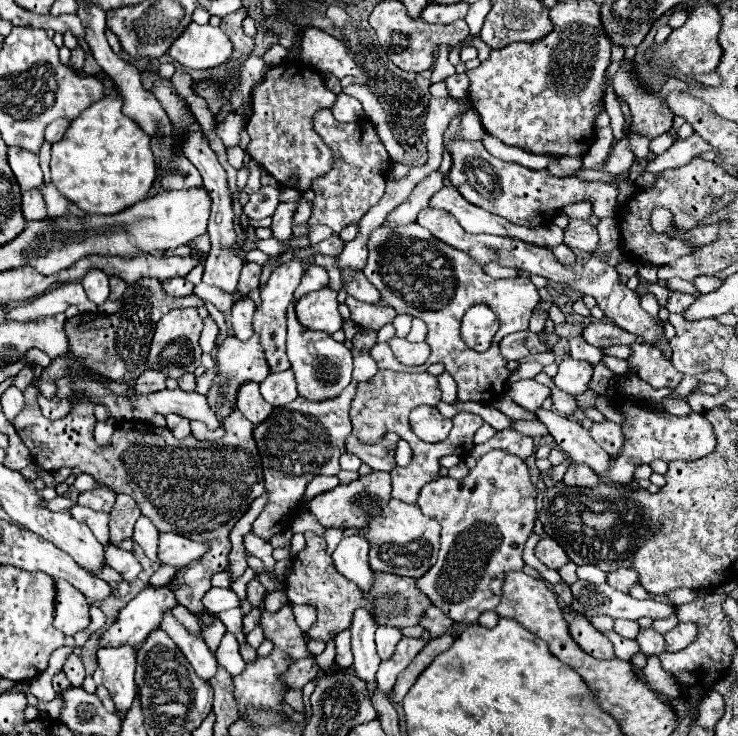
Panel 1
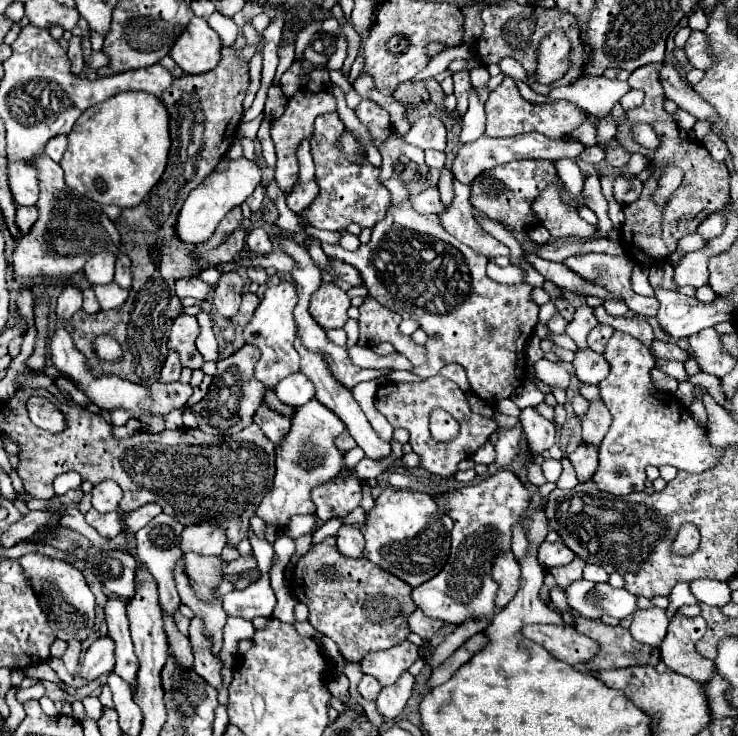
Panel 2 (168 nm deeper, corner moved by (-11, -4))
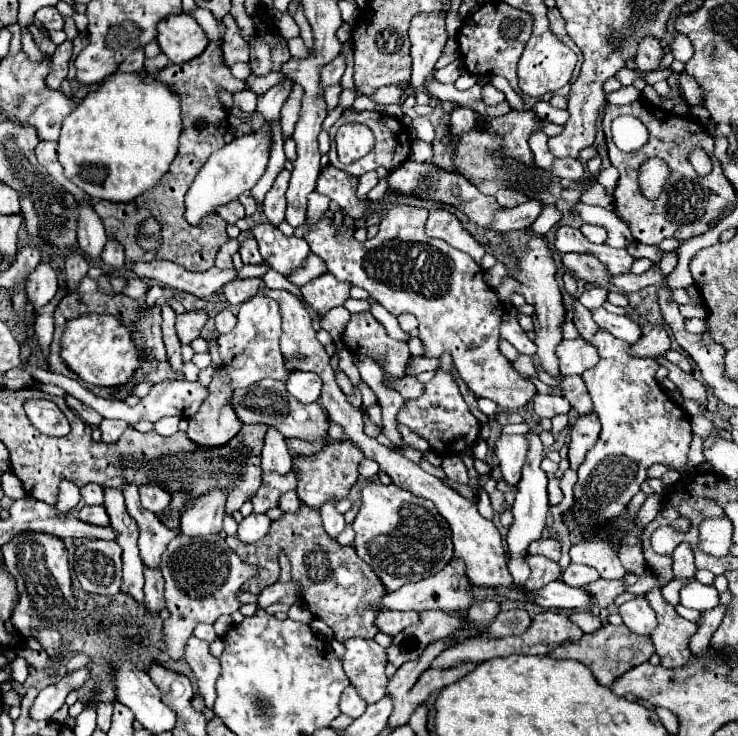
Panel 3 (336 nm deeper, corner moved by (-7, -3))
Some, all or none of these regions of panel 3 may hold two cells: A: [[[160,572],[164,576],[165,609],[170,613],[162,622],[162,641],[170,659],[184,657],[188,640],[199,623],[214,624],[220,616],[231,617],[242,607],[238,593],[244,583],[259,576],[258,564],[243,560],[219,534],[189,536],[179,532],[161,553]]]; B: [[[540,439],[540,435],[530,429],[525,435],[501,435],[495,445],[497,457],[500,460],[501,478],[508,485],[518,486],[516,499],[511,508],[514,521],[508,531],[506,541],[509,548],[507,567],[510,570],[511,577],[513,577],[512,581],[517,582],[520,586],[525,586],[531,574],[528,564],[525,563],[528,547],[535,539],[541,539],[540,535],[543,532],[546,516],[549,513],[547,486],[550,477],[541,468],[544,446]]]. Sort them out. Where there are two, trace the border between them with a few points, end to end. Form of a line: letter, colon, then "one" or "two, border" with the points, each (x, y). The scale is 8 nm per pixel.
A: one
B: two, border (525, 435), (527, 451), (524, 454), (517, 484)

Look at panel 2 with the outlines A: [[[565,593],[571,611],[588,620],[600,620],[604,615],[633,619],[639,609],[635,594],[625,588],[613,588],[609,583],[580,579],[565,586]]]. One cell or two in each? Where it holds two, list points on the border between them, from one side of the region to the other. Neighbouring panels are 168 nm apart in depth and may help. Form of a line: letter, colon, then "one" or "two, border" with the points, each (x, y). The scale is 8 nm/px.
A: one

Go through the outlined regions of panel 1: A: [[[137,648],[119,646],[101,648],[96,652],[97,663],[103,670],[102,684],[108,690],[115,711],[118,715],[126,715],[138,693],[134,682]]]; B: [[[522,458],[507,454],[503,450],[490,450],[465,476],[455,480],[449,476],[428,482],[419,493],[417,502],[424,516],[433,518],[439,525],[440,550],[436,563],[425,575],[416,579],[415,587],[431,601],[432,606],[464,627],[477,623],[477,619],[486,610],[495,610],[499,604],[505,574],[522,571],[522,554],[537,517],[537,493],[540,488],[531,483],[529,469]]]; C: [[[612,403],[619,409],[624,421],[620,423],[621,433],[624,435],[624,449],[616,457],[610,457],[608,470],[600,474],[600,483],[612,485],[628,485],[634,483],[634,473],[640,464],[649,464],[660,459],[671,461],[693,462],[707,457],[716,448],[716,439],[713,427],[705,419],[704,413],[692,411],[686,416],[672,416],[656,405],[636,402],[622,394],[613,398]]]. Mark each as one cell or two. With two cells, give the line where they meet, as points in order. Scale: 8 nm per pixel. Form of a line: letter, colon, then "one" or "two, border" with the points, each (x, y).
A: one
B: one
C: one

